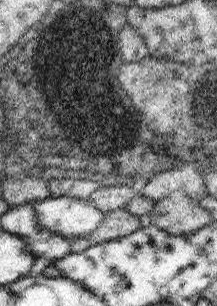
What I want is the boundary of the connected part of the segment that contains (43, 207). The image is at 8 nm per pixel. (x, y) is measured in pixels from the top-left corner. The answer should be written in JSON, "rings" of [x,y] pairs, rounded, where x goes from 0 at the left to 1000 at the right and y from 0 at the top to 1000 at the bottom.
{"rings":[[[212,647],[147,660],[147,673],[166,732],[194,739],[221,765],[304,784],[406,778],[406,765],[479,725],[479,699],[461,699],[415,654]]]}

